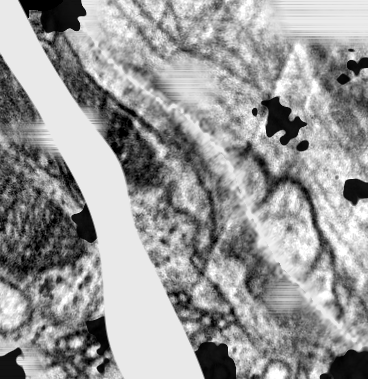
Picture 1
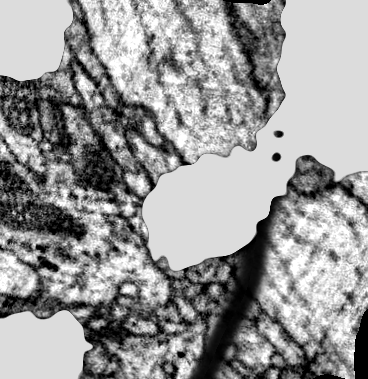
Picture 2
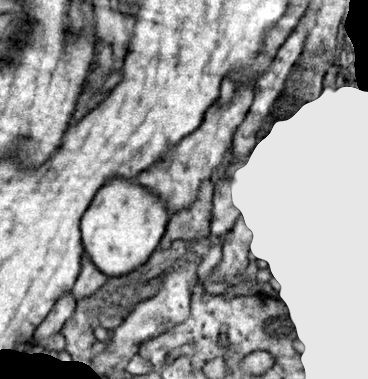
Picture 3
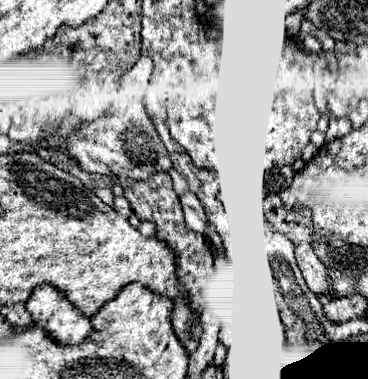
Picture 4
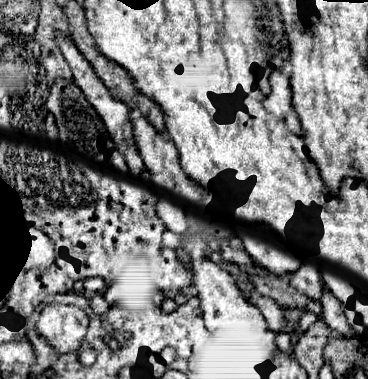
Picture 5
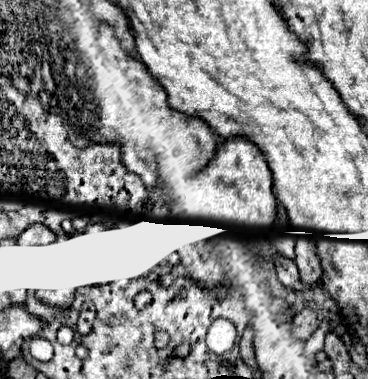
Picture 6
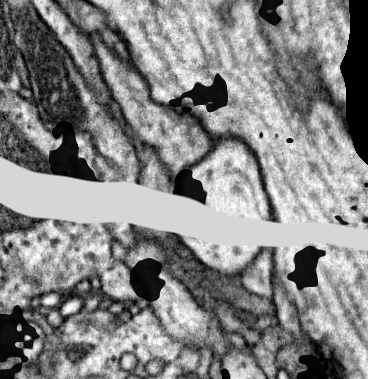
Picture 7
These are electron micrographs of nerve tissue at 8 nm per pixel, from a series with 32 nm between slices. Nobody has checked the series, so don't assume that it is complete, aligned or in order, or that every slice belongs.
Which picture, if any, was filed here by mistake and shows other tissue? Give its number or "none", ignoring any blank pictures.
4

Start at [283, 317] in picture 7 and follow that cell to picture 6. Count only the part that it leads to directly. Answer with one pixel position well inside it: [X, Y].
[309, 263]

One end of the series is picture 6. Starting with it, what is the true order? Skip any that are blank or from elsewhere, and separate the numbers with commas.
6, 1, 7, 5, 3, 2

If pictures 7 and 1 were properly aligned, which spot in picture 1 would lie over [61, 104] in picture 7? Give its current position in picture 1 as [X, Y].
[133, 162]

